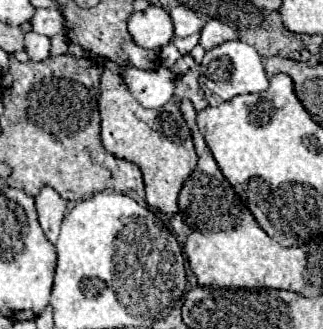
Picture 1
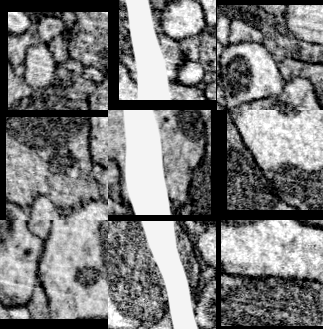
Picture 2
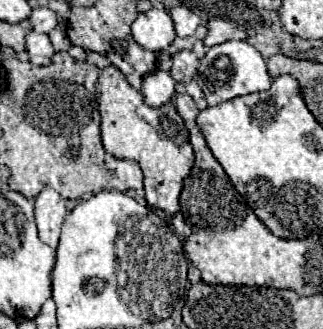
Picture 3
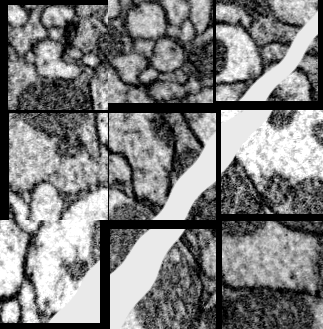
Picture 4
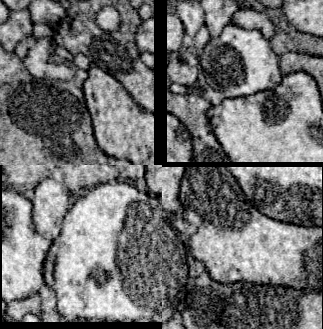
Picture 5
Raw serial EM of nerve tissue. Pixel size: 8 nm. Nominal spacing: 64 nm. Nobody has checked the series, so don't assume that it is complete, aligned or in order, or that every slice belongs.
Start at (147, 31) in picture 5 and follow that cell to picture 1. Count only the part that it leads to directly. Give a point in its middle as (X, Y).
(153, 29)

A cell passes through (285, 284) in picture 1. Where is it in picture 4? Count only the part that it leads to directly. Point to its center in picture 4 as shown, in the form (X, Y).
(251, 249)

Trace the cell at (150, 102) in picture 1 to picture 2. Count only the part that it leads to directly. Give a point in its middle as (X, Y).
(193, 73)

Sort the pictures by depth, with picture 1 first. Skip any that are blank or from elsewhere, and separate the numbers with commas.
1, 3, 2, 4, 5

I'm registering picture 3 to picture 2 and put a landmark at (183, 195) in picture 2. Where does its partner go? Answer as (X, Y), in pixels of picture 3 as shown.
(174, 202)

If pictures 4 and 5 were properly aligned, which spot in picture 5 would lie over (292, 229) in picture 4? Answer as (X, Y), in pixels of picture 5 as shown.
(278, 225)

